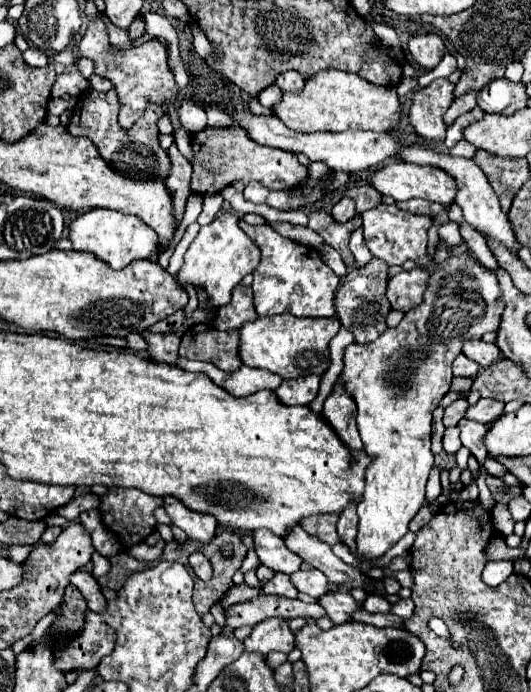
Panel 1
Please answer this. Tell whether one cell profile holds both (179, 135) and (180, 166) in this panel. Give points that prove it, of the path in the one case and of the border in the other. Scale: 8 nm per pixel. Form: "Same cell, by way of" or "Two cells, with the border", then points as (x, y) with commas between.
Two cells, with the border (175, 143), (178, 147), (178, 150), (182, 153), (182, 156), (184, 156), (184, 158), (186, 158), (186, 160), (189, 160), (191, 163)

